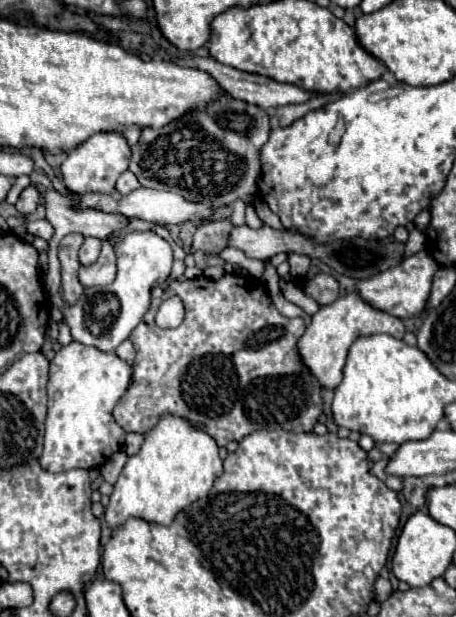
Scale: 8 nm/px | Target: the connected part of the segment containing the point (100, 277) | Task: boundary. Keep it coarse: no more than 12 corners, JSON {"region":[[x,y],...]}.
{"region":[[104,241],[98,261],[80,267],[84,287],[108,285],[116,277],[116,253]]}

